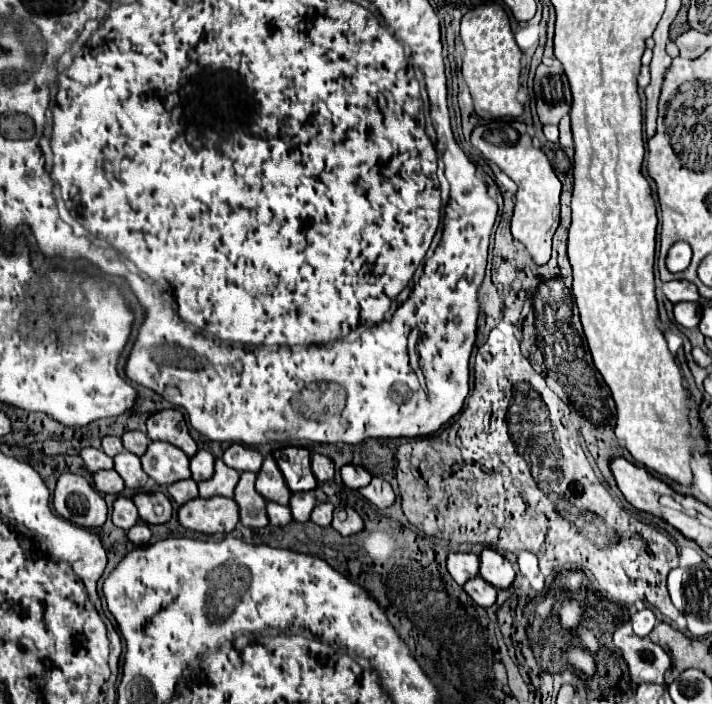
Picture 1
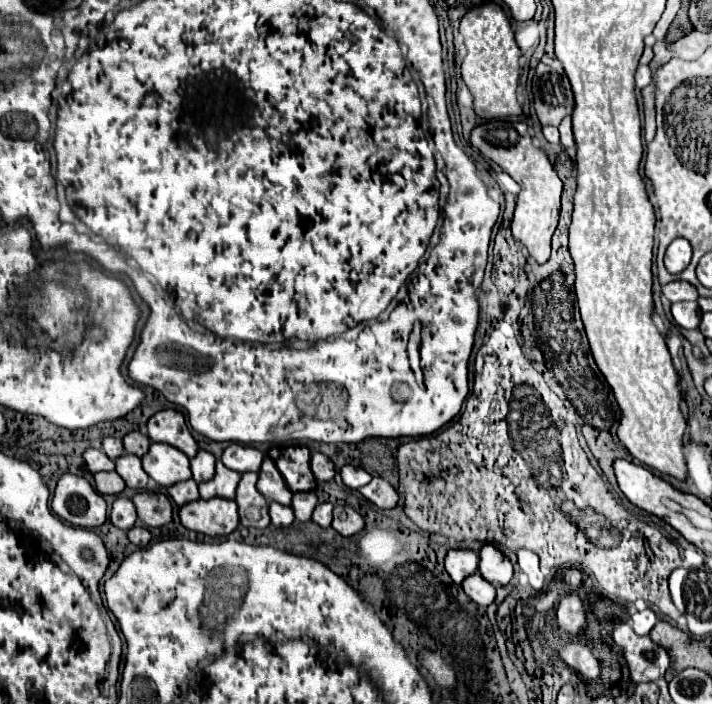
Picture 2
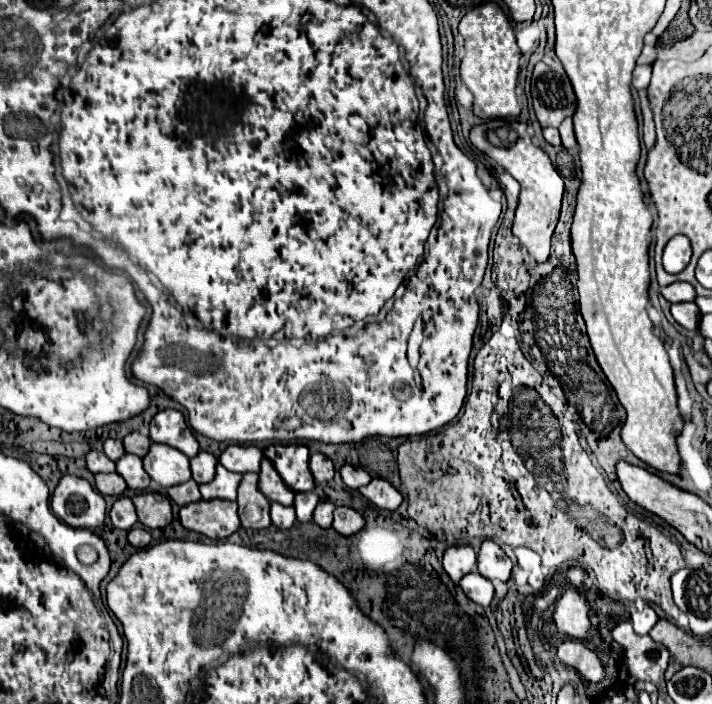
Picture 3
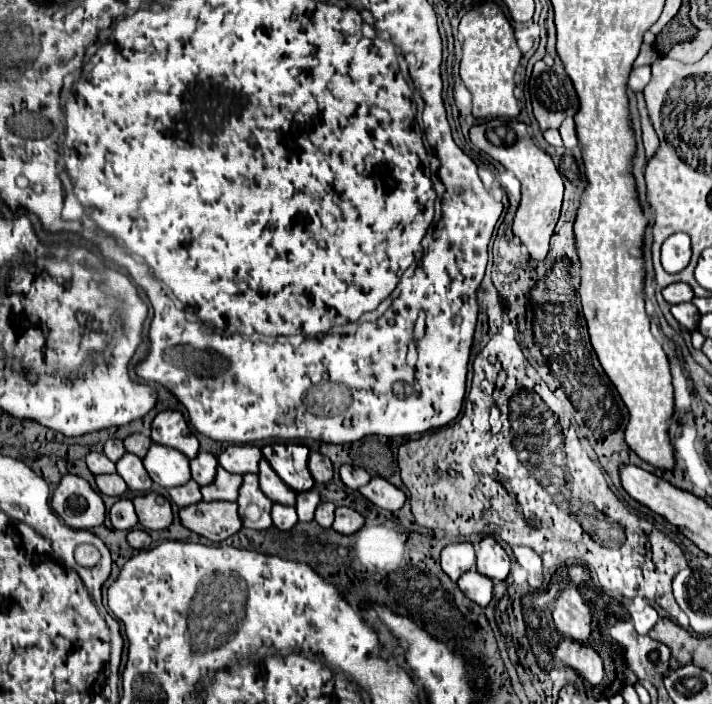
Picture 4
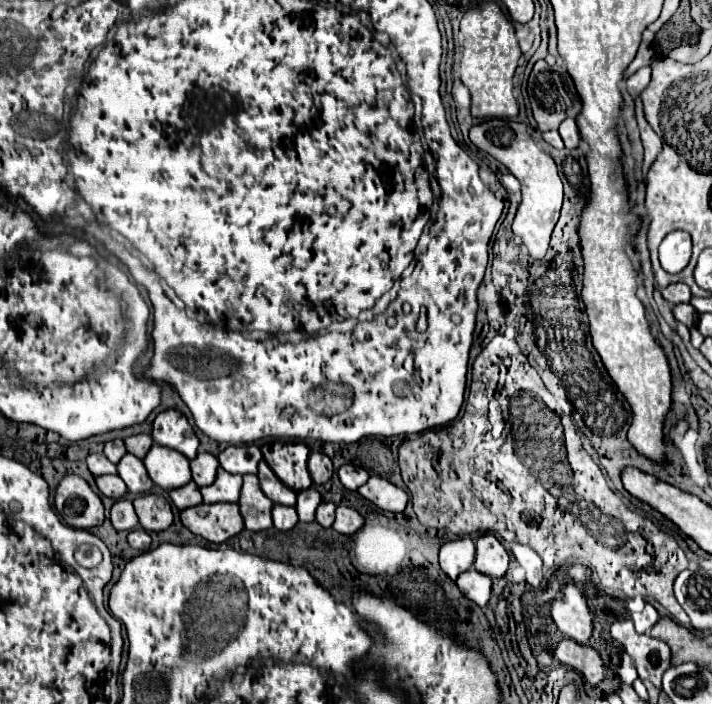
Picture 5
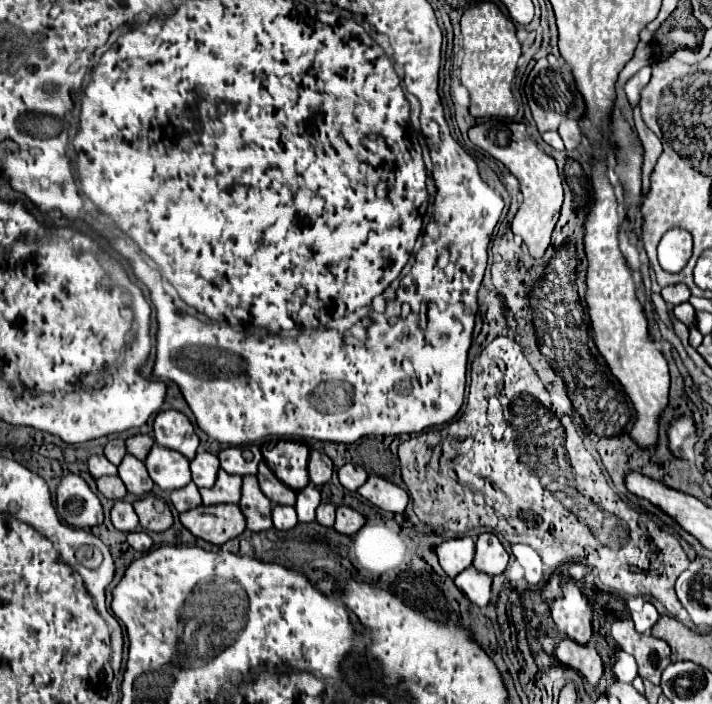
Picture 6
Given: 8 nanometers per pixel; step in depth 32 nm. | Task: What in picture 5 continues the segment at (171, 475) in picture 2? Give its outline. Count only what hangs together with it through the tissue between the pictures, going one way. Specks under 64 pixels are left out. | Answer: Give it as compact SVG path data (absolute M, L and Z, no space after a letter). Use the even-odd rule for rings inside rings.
M152 444L150 452L144 458L144 466L154 480L164 490L180 488L192 480L188 458L178 450Z

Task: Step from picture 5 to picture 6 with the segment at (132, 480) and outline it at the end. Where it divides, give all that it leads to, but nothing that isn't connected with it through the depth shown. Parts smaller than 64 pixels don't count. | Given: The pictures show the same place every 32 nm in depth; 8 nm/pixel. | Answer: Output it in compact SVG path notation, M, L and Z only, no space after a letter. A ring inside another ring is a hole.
M126 454L124 460L120 462L118 466L118 476L122 478L122 482L126 484L128 492L130 494L136 494L136 496L144 496L152 490L154 482L150 480L148 472L146 472L146 466L142 460L138 460L136 456L132 454Z

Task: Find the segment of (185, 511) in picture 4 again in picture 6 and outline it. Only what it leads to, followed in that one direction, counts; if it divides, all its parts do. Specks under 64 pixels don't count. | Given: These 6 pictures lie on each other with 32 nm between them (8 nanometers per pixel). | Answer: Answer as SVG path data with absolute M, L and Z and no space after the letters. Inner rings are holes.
M238 504L198 506L180 514L180 522L198 538L210 544L224 544L244 532L246 520Z

